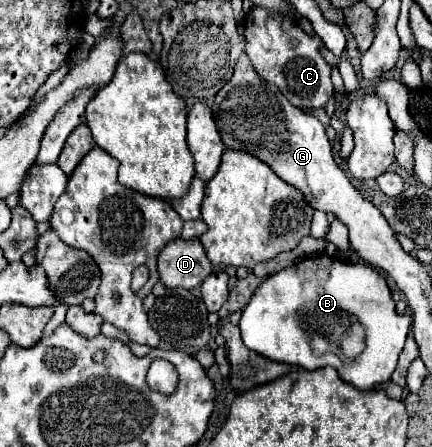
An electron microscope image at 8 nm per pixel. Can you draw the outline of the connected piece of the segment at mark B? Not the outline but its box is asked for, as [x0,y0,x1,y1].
[238,252,412,390]

